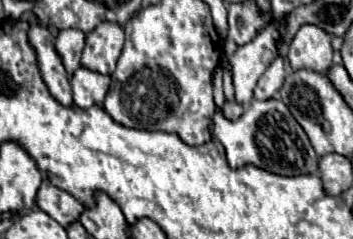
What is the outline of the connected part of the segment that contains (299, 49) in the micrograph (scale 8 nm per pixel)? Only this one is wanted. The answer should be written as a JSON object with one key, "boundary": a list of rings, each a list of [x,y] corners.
{"boundary":[[[305,24],[295,34],[293,42],[289,44],[289,64],[297,70],[315,70],[325,74],[329,64],[333,64],[333,48],[331,36],[311,24]]]}

